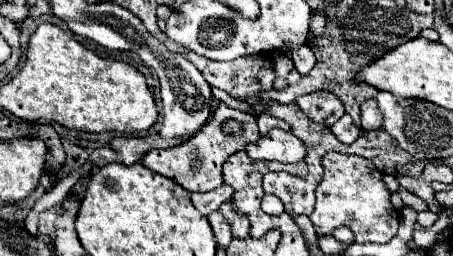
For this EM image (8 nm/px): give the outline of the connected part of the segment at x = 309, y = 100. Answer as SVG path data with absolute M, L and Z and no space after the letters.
M314 91L308 95L300 95L300 99L296 99L296 105L308 115L308 119L326 127L332 127L344 115L342 101L330 91Z

